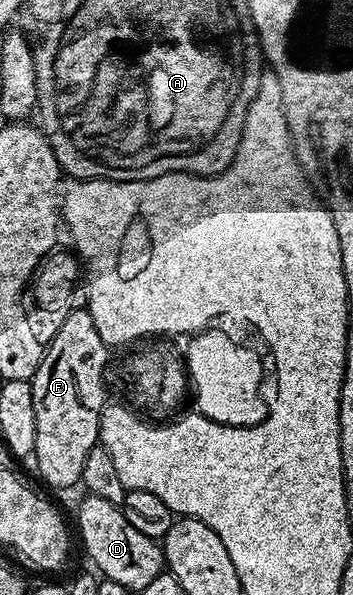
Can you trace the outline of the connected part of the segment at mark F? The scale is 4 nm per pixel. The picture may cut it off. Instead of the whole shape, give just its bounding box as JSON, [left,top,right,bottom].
[31,309,110,487]

